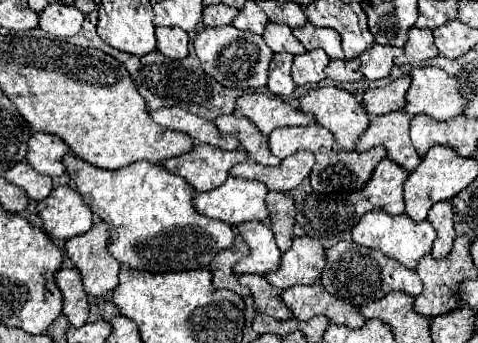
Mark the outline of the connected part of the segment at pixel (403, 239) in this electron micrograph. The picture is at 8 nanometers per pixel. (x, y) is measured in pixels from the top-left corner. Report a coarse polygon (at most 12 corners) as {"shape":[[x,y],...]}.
{"shape":[[368,211],[352,241],[404,267],[428,255],[436,231],[408,215]]}

